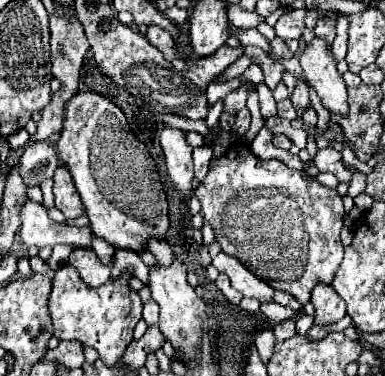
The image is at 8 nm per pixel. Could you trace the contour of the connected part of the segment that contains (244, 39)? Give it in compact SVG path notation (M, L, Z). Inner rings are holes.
M231 26L231 34L237 34L239 36L239 42L243 46L259 46L263 50L269 50L269 42L255 30L255 28L247 28L247 30L241 30L241 28L233 28Z

